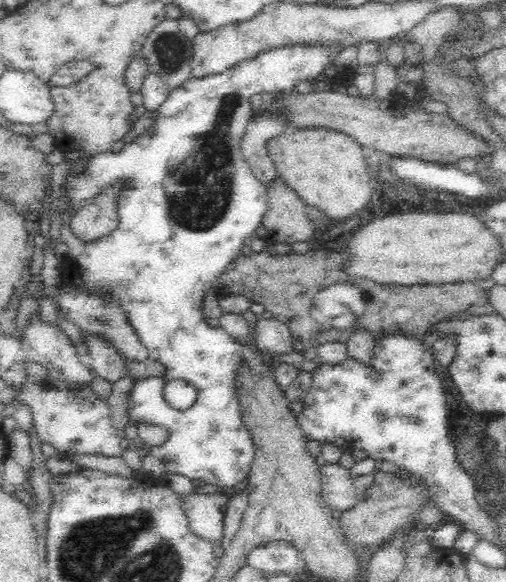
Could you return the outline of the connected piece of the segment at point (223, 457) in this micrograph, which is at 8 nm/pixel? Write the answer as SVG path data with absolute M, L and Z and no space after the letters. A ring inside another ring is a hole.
M295 43L288 46L281 46L278 48L266 49L264 52L258 53L254 58L243 60L235 64L231 69L213 75L208 75L204 78L191 78L189 81L183 83L179 87L172 89L169 92L167 99L158 107L159 112L158 121L155 121L153 128L147 131L147 135L139 135L134 137L129 143L126 143L123 148L115 153L111 150L103 152L102 154L94 155L87 163L85 175L83 177L73 177L69 179L67 188L69 188L69 198L73 204L80 204L89 198L92 198L96 191L105 184L113 180L121 180L127 182L131 189L121 193L119 199L119 223L118 226L109 233L109 235L101 236L92 240L81 240L75 236L75 232L71 230L71 216L68 213L63 213L61 221L61 241L67 245L67 256L62 260L61 271L62 279L73 286L89 286L89 288L100 288L101 286L109 286L113 290L113 298L119 300L125 310L127 310L127 318L131 320L135 332L139 334L141 342L148 349L148 355L155 360L161 360L167 366L167 373L165 375L150 375L141 376L139 379L131 378L131 385L128 394L126 395L126 409L127 414L127 427L124 429L126 437L125 443L136 449L145 449L148 454L159 458L167 469L168 474L183 475L189 479L197 481L203 479L204 483L211 483L211 485L218 486L224 492L233 492L233 487L237 487L239 483L243 483L250 475L252 469L252 461L254 459L255 447L253 441L250 439L250 433L242 420L242 411L238 405L236 398L236 387L234 386L234 373L240 360L240 345L233 340L233 337L227 335L213 335L213 330L217 327L210 327L203 317L203 301L205 301L205 293L212 287L215 287L219 275L226 269L226 265L235 259L239 254L242 254L242 248L245 245L245 239L251 236L257 227L260 226L263 214L267 211L267 189L259 180L254 176L252 169L244 158L240 143L246 130L247 124L251 119L251 96L253 94L274 94L279 91L289 92L295 85L303 83L303 81L316 81L316 78L324 72L327 65L333 64L333 61L339 57L339 53L345 49L345 44L325 44L325 43ZM171 380L183 380L183 383L188 383L191 387L195 387L196 400L192 403L191 407L186 410L171 407L167 404L163 395L164 387ZM145 423L145 425L159 425L167 429L167 441L163 445L155 445L151 447L145 444L143 440L138 437L137 425Z

